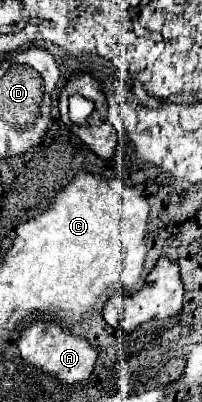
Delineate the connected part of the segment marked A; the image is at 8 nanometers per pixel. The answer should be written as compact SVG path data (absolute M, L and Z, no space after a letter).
M36 320L36 322L26 324L26 328L22 330L16 344L20 348L22 358L28 364L42 368L44 372L56 376L58 380L62 380L66 384L76 384L76 382L88 380L88 376L92 374L94 362L96 362L96 350L92 348L92 344L88 340L74 336L68 328L64 328L56 322L48 322L48 320Z

